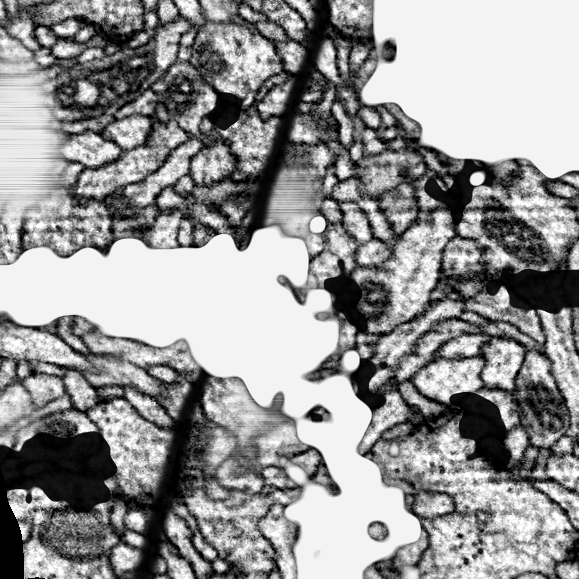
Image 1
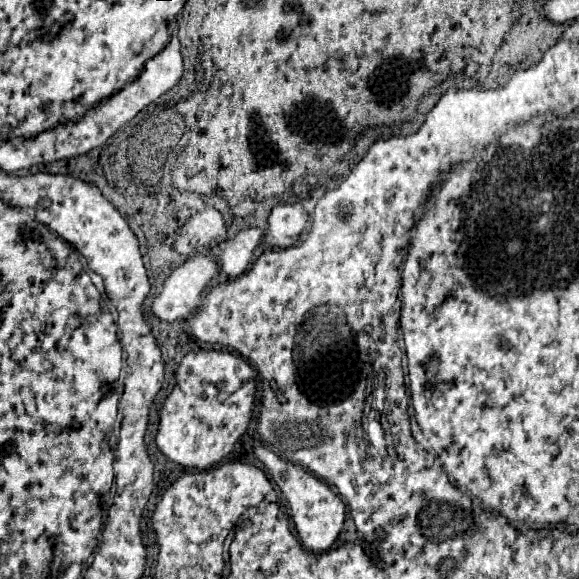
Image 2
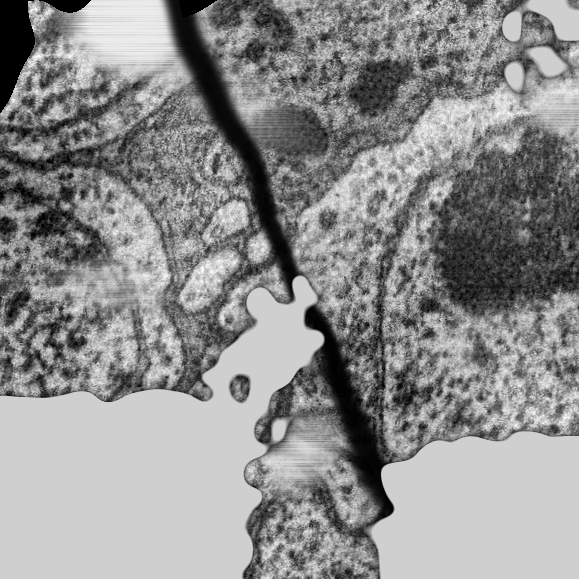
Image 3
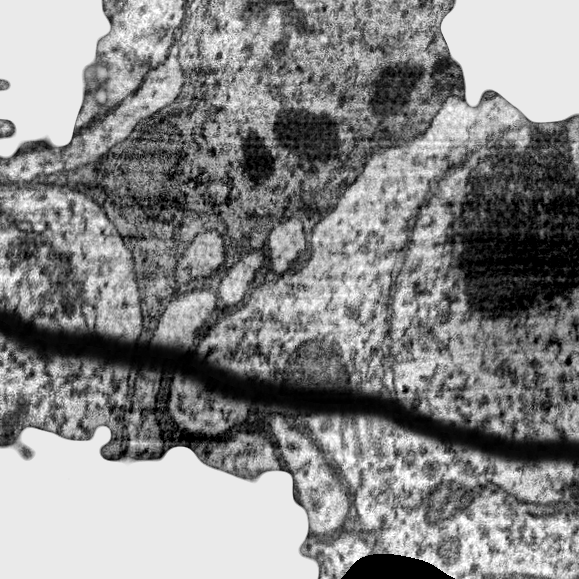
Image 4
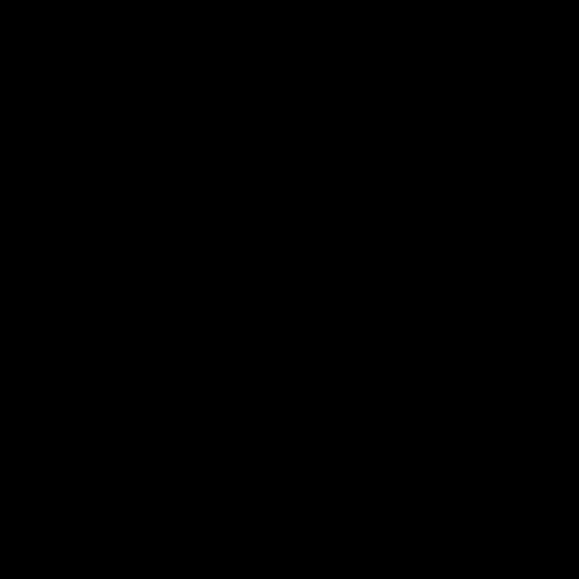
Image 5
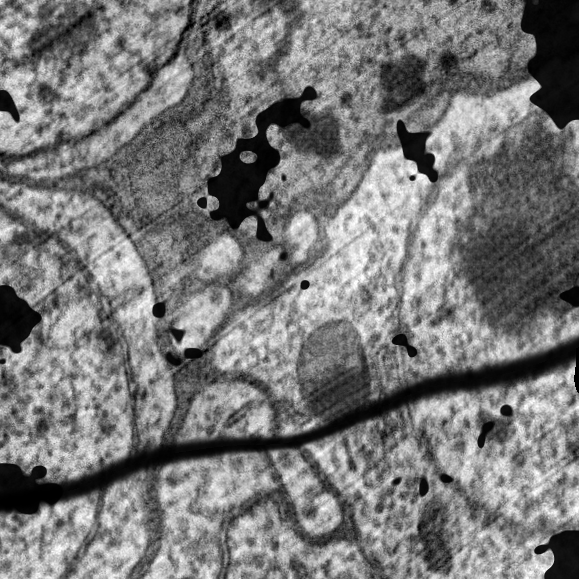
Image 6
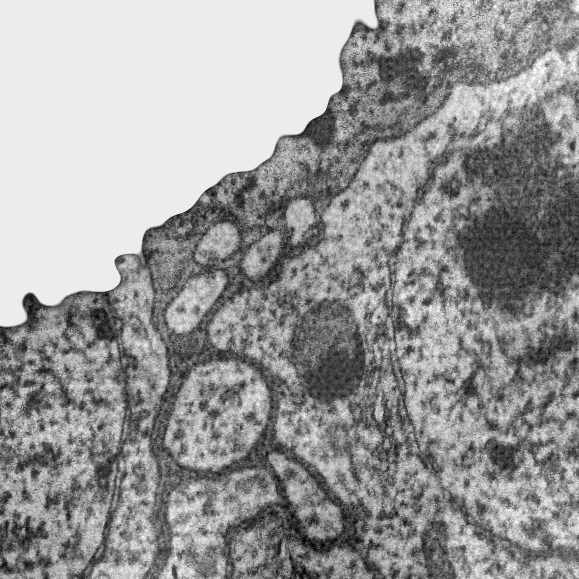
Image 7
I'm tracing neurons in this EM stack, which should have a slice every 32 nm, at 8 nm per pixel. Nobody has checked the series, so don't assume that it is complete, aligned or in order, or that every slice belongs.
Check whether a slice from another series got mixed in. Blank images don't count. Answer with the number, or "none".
1

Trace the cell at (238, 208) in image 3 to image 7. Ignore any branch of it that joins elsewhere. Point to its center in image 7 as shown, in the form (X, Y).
(222, 240)

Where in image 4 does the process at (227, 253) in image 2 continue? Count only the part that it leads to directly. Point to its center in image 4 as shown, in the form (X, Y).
(232, 288)

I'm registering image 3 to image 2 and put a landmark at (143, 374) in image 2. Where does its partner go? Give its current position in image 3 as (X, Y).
(162, 365)

